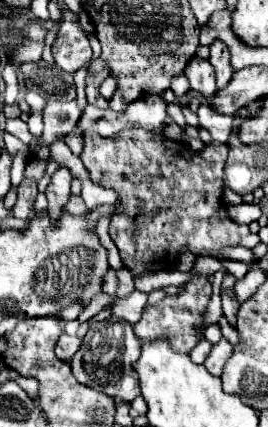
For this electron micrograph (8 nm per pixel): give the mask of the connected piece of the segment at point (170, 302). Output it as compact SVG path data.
M193 275L175 297L167 297L157 305L147 305L139 323L135 323L135 335L139 339L155 339L159 335L171 337L173 349L179 353L191 353L191 349L205 337L205 309L211 301L211 283L203 275Z

